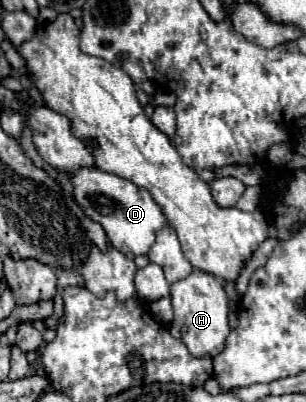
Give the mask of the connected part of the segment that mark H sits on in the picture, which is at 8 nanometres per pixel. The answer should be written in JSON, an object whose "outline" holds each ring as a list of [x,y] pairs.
{"outline":[[[195,270],[191,276],[171,286],[171,304],[175,310],[173,324],[181,328],[181,340],[189,354],[195,358],[215,358],[215,354],[223,350],[225,338],[231,332],[227,322],[227,294],[223,290],[223,280]]]}

